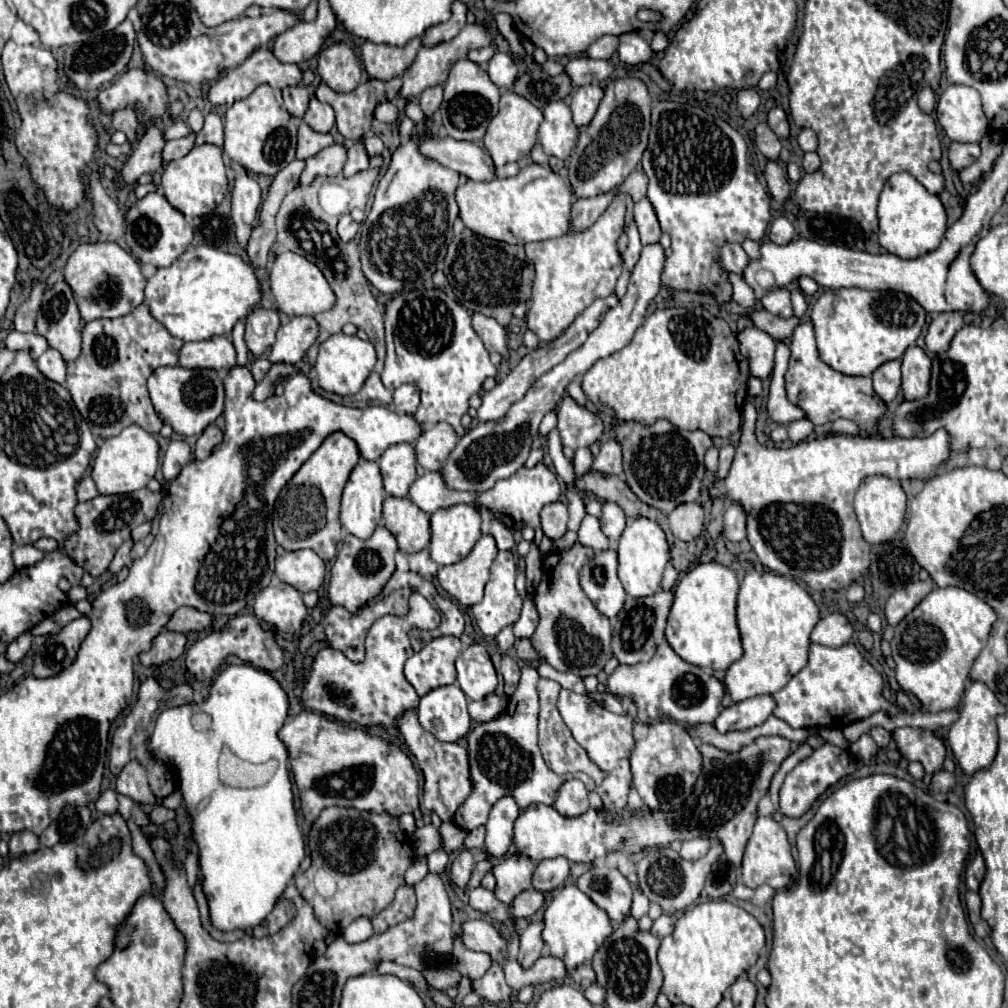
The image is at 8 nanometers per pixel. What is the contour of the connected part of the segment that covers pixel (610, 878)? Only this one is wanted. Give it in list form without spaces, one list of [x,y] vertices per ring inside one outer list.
[[[593,866],[577,880],[577,886],[605,910],[613,922],[619,924],[629,914],[633,888],[617,868]]]

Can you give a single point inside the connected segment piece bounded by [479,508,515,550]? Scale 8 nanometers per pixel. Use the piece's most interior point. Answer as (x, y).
(503, 536)

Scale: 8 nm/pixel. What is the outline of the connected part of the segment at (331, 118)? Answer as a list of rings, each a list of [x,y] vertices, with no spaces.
[[[311,98],[309,102],[309,108],[303,116],[303,122],[309,124],[313,130],[317,132],[329,132],[331,126],[335,124],[335,114],[333,114],[333,108],[329,104],[323,104],[319,102],[317,98]]]

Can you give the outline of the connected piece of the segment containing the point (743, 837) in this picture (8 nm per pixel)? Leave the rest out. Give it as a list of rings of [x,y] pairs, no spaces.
[[[769,736],[769,744],[767,738],[757,738],[739,752],[729,754],[729,770],[727,758],[705,760],[703,770],[693,786],[691,800],[685,802],[679,810],[669,812],[649,810],[645,806],[643,810],[625,812],[619,814],[619,818],[615,818],[607,808],[589,808],[581,816],[567,818],[559,814],[553,806],[537,804],[527,808],[527,812],[519,814],[515,822],[513,842],[521,854],[529,856],[535,862],[563,856],[569,862],[591,864],[609,852],[621,850],[627,854],[635,854],[643,848],[669,846],[673,840],[691,840],[695,836],[703,836],[723,842],[727,858],[735,866],[739,866],[743,858],[743,848],[757,820],[757,804],[763,798],[763,794],[767,794],[773,774],[779,770],[781,762],[789,754],[789,740],[781,736]]]

